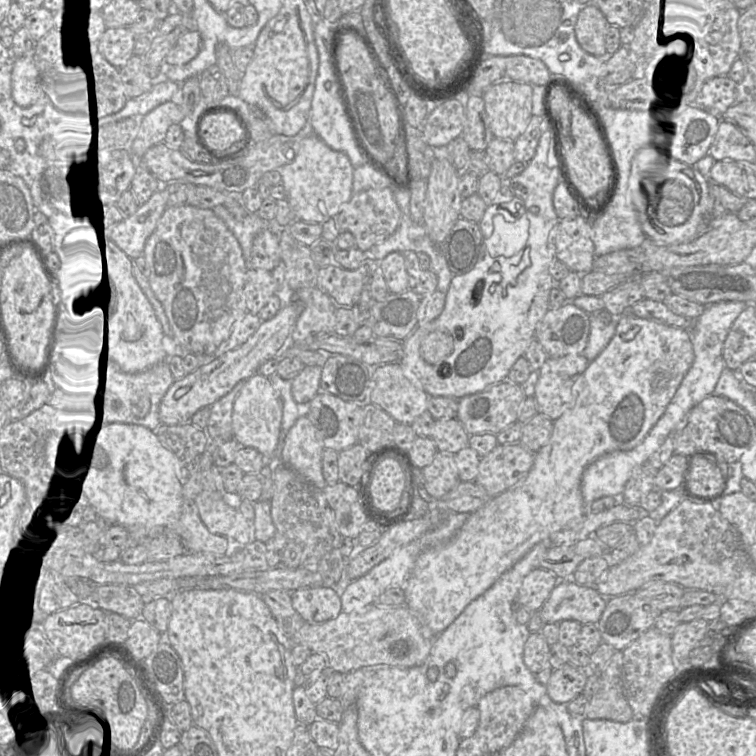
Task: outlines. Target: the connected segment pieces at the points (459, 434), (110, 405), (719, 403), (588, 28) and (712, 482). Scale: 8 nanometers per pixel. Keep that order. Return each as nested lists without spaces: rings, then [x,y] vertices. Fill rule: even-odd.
[[[457,418],[440,419],[435,421],[430,438],[439,452],[456,455],[469,447],[470,435]]]
[[[166,361],[137,373],[127,373],[111,362],[92,364],[101,388],[101,402],[96,409],[91,409],[95,412],[95,424],[134,424],[152,431],[162,425],[159,406],[168,389],[176,381]]]
[[[717,394],[699,402],[690,411],[685,423],[697,432],[700,449],[713,452],[717,460],[727,464],[739,461],[754,440],[754,419],[741,406]]]
[[[594,3],[583,7],[575,24],[575,35],[581,48],[605,62],[610,57],[607,56],[605,47],[609,26],[606,17]]]
[[[694,457],[688,473],[690,490],[699,495],[714,495],[725,488],[719,467],[706,457]]]

